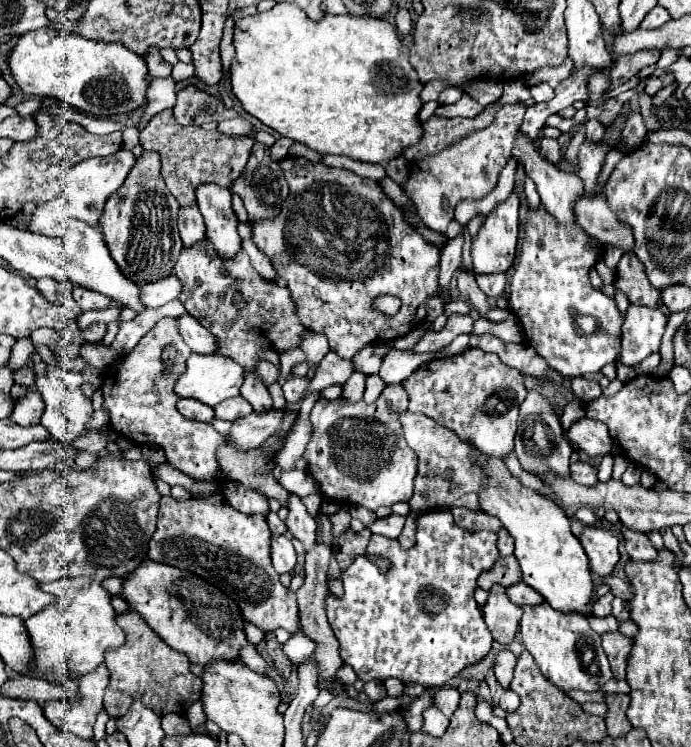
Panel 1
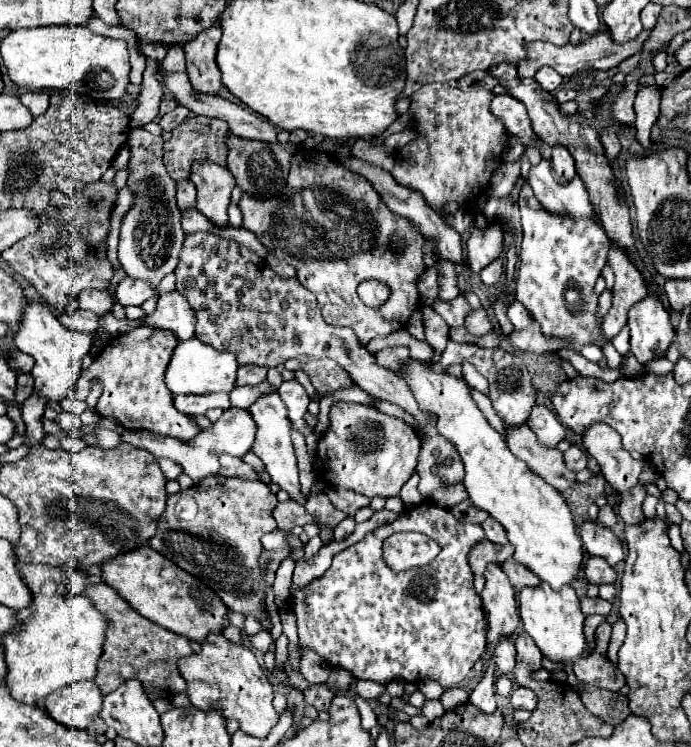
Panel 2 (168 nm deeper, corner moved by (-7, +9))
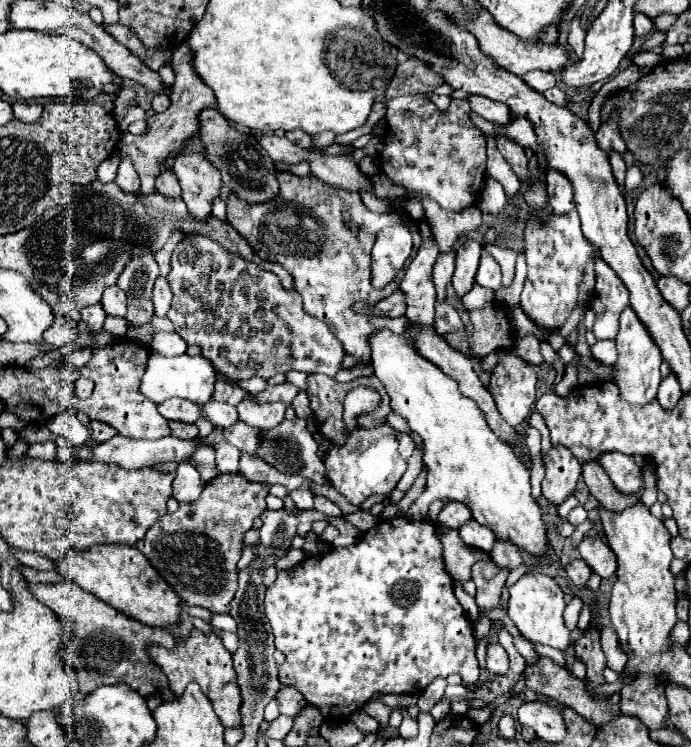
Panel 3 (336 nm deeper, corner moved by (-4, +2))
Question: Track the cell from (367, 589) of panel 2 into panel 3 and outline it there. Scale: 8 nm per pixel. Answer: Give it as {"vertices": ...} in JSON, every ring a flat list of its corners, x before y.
{"vertices":[[400,515,394,517,390,521,378,523,376,527,368,529,354,545,348,547,334,547,332,551,324,553,324,555,316,555,316,557,306,557,302,563,298,563,296,567,288,569,288,571,278,571,278,579,274,581,274,585,270,587,270,591,266,591,266,599,264,599,264,607,266,607,266,617,272,625,274,637,276,637,276,647,280,651,284,651,286,655,286,663,278,669,280,681,294,685,308,703,316,705,324,717,328,717,326,721,330,723,340,723,344,719,348,719,356,709,360,709,368,699,376,697,376,695,386,695,386,693,420,693,424,691,426,685,430,685,436,677,446,679,452,673,458,673,464,683,474,685,478,681,478,659,476,659,476,639,474,639,474,627,468,621,462,605,458,603,456,595,454,595,454,581,448,575,446,567,444,567,444,557,442,557,442,543,438,537,438,527,430,521,410,521,408,517]]}

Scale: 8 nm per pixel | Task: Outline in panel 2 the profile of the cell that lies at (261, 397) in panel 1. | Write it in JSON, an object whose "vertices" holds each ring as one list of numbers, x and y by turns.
{"vertices":[[273,392,269,396,261,396,257,402,253,402,247,412,255,420,257,432,255,432,255,442,251,450,259,456,259,460,265,464,267,474,271,476,271,482,279,484,283,490,289,492,289,496,301,504,305,504,305,498,299,492,299,472,297,472,297,458,293,454,293,444,291,444,291,428,289,428,289,414,287,406,281,402,279,394]]}

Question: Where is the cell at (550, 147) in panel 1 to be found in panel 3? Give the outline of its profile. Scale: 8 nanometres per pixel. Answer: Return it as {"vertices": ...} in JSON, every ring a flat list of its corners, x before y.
{"vertices":[[556,169,546,171,546,191,548,191,548,201,552,207,552,213,564,215,574,209,574,193,572,193,572,183,568,183,566,175,560,175]]}

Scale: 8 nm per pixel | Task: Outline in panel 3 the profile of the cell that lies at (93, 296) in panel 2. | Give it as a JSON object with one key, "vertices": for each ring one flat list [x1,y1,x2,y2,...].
{"vertices":[[100,303,98,305,90,305,90,307,84,307,80,313,82,313,82,321,88,323,88,327,92,331,102,329,104,319,106,319,106,313,104,313,104,307]]}

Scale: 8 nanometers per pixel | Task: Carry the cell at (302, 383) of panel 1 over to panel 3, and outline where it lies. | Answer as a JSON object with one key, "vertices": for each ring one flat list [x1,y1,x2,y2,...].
{"vertices":[[246,395,244,401,238,405,238,415,244,423,260,427,260,429,270,429,276,427,284,421,284,411,288,409,286,403,266,403,258,405,252,401,252,395]]}

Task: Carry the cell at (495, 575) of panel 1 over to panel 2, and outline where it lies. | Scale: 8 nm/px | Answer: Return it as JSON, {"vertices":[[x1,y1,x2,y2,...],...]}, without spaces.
{"vertices":[[481,540,477,542,471,552,469,552,469,566,471,566,471,572,473,574,483,574,487,564,495,562,495,564,501,564,503,560,507,560,511,556,513,548,511,544,493,544,489,540]]}

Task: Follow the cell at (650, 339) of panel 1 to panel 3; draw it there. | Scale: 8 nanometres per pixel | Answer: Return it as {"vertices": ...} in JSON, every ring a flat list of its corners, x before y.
{"vertices":[[626,307,620,315,620,331,616,337,616,349,618,349,618,361,614,365,616,369,620,369,620,373,616,373,614,383,620,387,622,399,626,399,632,405,644,405,652,401,662,381,662,375,660,375,662,355,660,355,660,349,656,347,656,341,652,339,648,329,644,329,644,323,640,323,632,307]]}

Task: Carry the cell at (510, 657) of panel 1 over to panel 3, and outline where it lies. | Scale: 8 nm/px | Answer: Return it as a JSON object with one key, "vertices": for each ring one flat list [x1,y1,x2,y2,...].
{"vertices":[[498,641,488,643,488,655,486,655,486,669,496,675,504,675,508,671,508,655,504,647,500,647]]}

